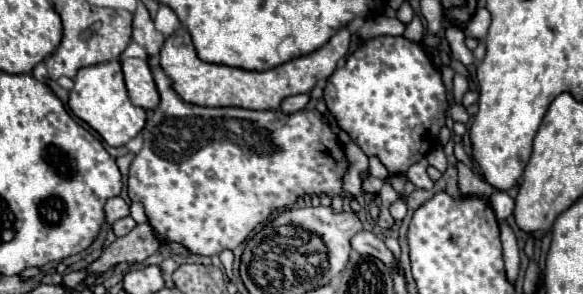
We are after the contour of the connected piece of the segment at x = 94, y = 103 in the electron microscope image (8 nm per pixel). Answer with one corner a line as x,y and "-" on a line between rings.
117,60
81,68
75,76
75,86
69,96
69,108
74,116
87,122
109,146
125,146
145,126
145,110
131,104
123,84
121,64

